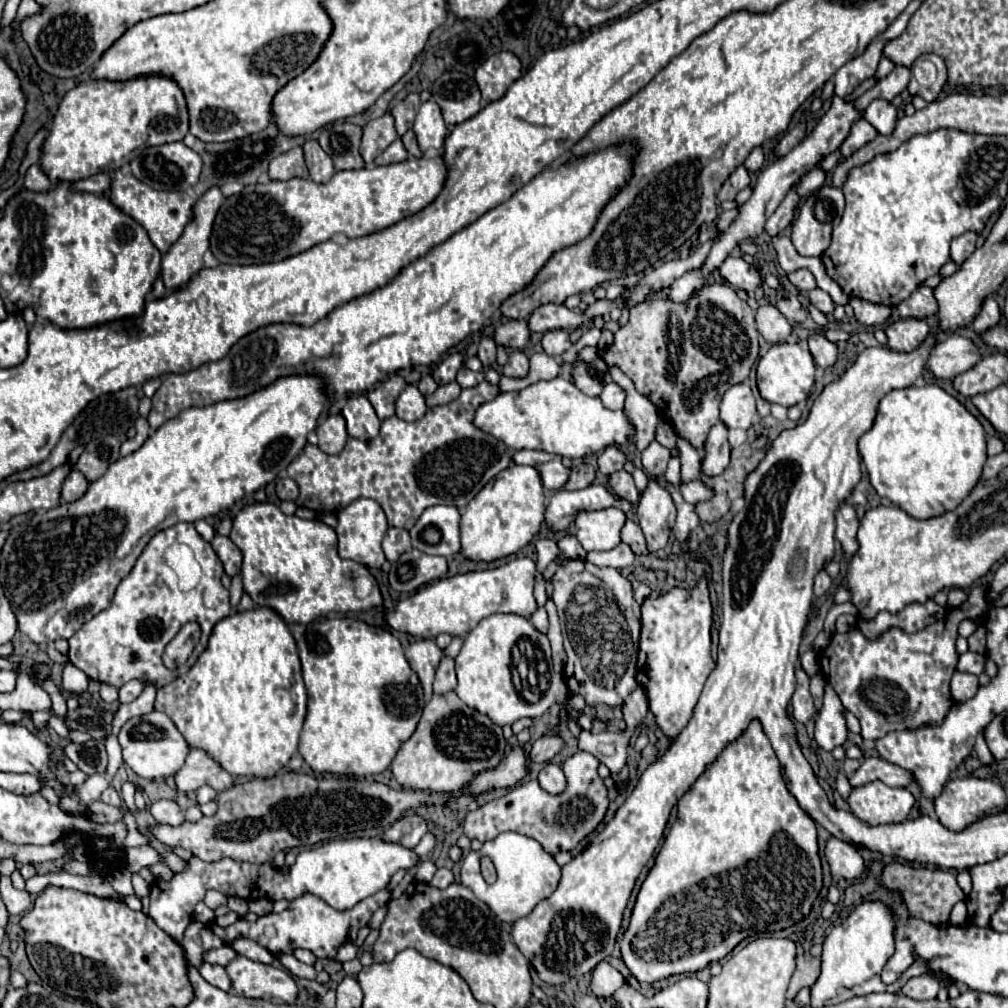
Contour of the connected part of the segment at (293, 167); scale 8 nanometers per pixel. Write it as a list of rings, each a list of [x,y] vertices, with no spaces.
[[[297,146],[269,162],[269,178],[271,180],[291,180],[291,178],[309,178],[303,150]]]

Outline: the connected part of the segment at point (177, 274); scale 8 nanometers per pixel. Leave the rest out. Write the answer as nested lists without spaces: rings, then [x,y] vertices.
[[[211,186],[193,206],[193,218],[191,222],[185,226],[181,238],[163,254],[163,262],[161,262],[161,278],[167,286],[167,290],[175,290],[179,288],[181,284],[187,284],[201,268],[203,268],[203,254],[207,252],[209,248],[209,232],[211,232],[211,226],[213,226],[213,220],[215,220],[215,214],[219,210],[223,202],[223,194],[221,194],[221,188],[219,186]]]

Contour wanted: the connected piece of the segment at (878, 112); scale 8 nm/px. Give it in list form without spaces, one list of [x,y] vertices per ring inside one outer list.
[[[873,100],[867,110],[863,112],[863,118],[879,132],[879,134],[889,134],[895,128],[897,122],[897,110],[891,102],[887,100]]]

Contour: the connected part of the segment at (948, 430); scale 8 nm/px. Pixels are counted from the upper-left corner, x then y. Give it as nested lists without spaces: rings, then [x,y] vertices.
[[[937,384],[891,390],[879,404],[873,428],[861,436],[858,450],[877,494],[881,498],[889,498],[915,520],[929,520],[957,508],[975,488],[987,460],[985,430],[981,422]]]

